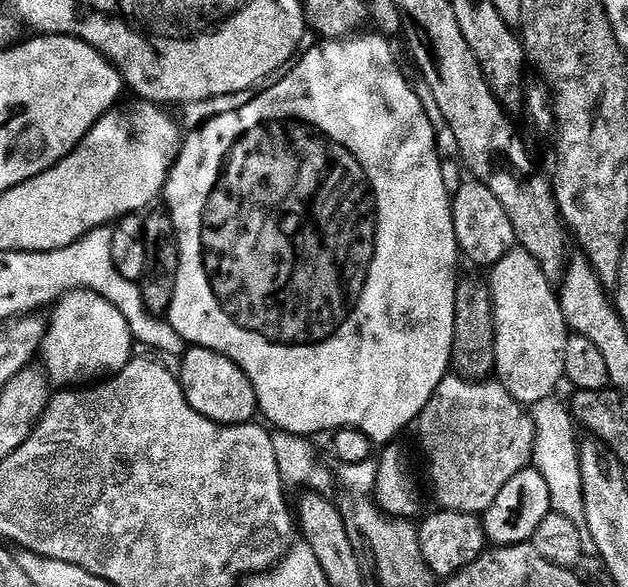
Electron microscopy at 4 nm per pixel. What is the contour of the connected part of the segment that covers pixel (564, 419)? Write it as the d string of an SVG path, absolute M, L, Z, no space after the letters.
M557 396L544 398L531 408L535 428L532 465L541 473L543 480L547 480L553 510L567 516L567 520L571 520L575 528L579 528L586 555L593 556L597 554L597 545L587 528L587 512L583 504L583 476L578 431L575 429L570 407L566 403L564 406L559 399L560 397Z

